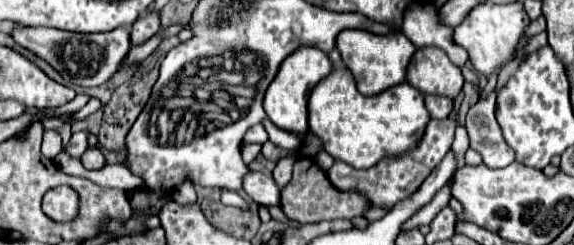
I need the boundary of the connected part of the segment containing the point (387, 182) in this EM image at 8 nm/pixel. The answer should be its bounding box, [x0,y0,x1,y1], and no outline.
[327,118,457,208]

